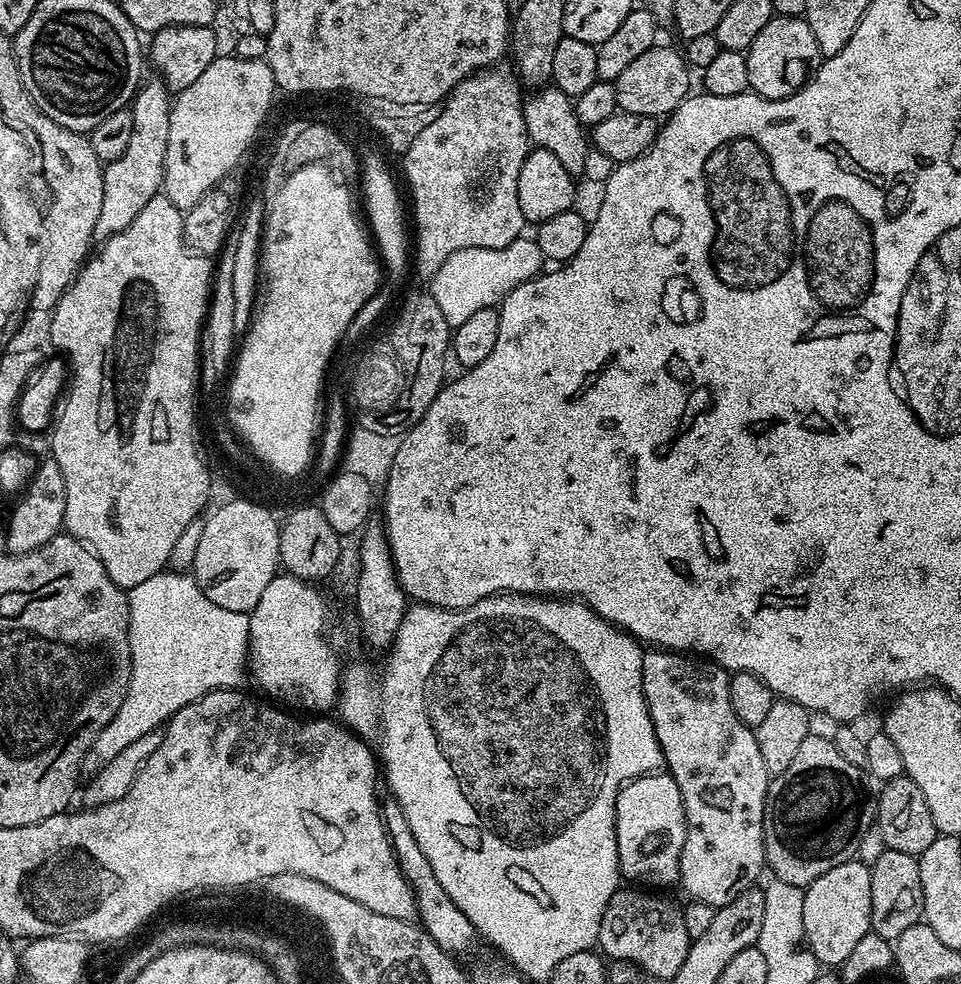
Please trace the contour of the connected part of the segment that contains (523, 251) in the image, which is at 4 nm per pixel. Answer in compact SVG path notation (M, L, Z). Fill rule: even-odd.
M521 238L505 248L467 248L458 250L442 262L438 274L430 277L434 302L446 317L449 329L456 329L477 310L496 308L512 289L541 275L546 261L535 239Z

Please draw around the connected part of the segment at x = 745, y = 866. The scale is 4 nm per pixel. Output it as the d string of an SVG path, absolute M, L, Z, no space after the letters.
M659 646L645 651L642 658L642 690L644 700L648 704L648 713L652 719L652 725L656 731L656 737L660 740L660 748L664 752L664 764L667 771L681 790L681 798L685 808L685 822L687 832L685 845L682 846L679 883L689 893L691 899L698 902L706 902L712 908L718 909L726 906L726 902L734 902L742 890L753 887L756 880L766 868L764 859L764 803L770 783L770 773L766 770L766 762L762 762L762 750L758 750L756 733L740 721L738 714L734 714L734 706L730 706L730 673L728 669L707 658L697 658L692 654L685 654L675 650L665 650Z

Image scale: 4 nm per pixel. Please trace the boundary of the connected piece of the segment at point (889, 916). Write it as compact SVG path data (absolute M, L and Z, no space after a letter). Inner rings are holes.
M885 848L882 858L878 858L878 862L870 867L871 931L894 942L910 926L921 923L924 914L926 897L922 894L920 862L915 856L902 854L902 850Z

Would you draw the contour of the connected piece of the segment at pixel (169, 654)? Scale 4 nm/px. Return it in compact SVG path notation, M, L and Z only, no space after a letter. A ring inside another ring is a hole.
M165 570L127 589L130 638L130 686L118 714L94 738L80 767L91 778L122 750L144 735L157 731L182 706L217 688L239 689L246 680L248 654L247 612L214 606L191 574Z

